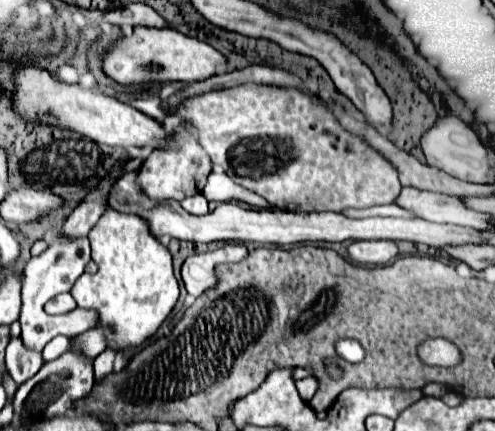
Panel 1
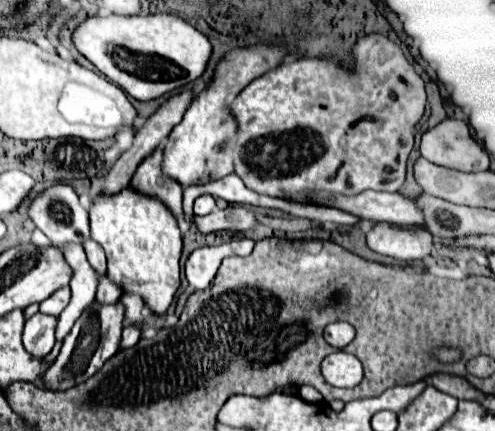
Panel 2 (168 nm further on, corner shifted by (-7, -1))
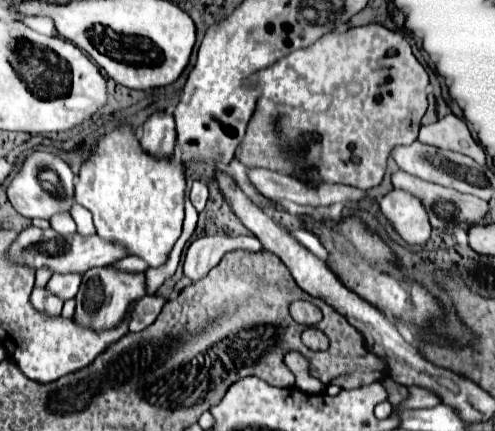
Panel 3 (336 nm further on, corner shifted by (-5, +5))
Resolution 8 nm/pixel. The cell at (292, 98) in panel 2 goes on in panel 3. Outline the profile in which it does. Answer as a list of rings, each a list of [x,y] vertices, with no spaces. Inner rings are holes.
[[[370,23],[370,25],[362,25],[362,27],[352,27],[346,29],[342,33],[326,33],[322,35],[314,45],[298,49],[290,55],[286,55],[282,61],[278,61],[276,65],[272,65],[270,69],[264,69],[260,73],[256,73],[256,83],[260,85],[260,97],[256,103],[256,111],[248,123],[246,129],[246,137],[240,143],[240,151],[238,151],[238,159],[246,165],[246,167],[266,167],[284,175],[298,175],[308,167],[318,167],[318,177],[326,183],[342,183],[342,185],[352,185],[358,189],[370,189],[380,185],[384,171],[386,171],[386,161],[390,151],[396,145],[406,145],[412,143],[418,137],[418,129],[420,129],[420,119],[426,113],[428,101],[426,101],[426,87],[428,87],[428,73],[426,69],[420,65],[420,61],[414,57],[408,37],[402,29],[398,31],[390,31],[380,23]]]

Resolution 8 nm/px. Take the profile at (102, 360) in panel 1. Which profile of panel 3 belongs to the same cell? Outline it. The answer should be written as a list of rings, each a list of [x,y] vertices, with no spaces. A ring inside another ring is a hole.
[[[146,295],[142,299],[138,299],[134,311],[132,311],[132,319],[130,319],[130,331],[142,331],[146,329],[162,311],[166,303],[166,297],[162,295]]]

